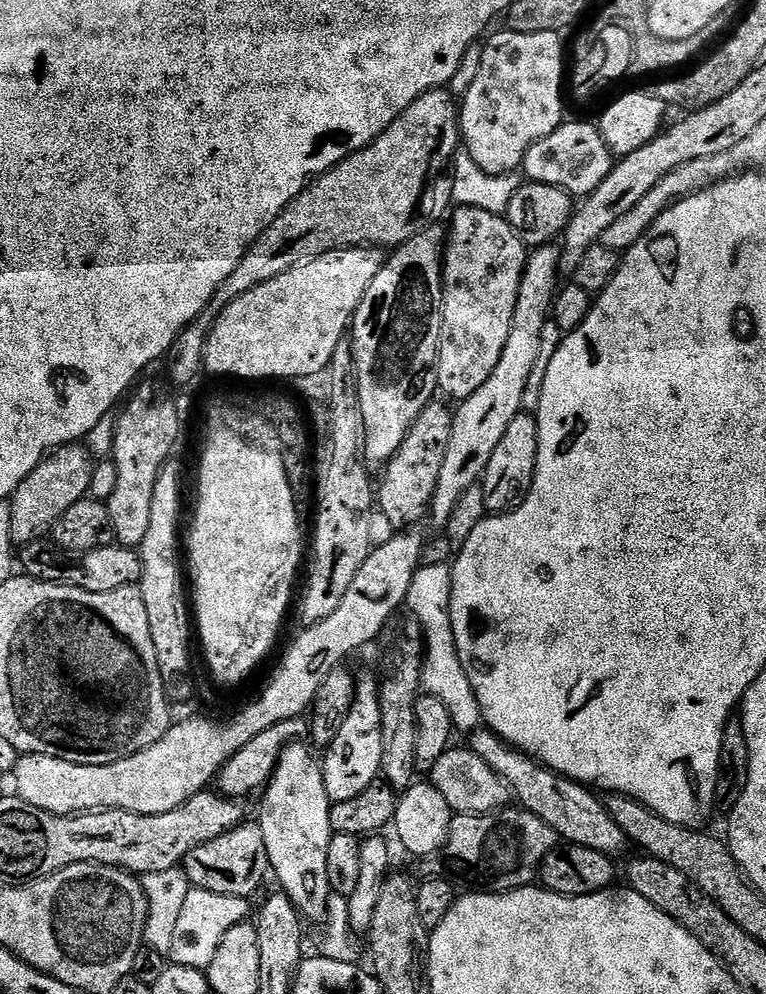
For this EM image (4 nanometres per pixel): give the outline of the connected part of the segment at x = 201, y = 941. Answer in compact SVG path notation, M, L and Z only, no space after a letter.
M192 888L183 903L178 926L175 927L173 948L170 953L172 964L206 970L214 962L214 954L228 930L245 923L248 916L249 901L243 896L214 894L210 890Z

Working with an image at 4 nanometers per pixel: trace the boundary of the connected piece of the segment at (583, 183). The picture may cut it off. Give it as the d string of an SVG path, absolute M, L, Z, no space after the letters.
M571 120L556 128L554 134L530 146L524 156L522 172L533 184L558 186L573 198L583 198L602 186L606 174L610 174L612 169L614 155L595 123L583 124L580 120Z

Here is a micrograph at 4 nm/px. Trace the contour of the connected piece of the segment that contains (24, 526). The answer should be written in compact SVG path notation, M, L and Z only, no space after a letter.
M80 442L57 448L40 461L40 465L16 487L16 491L10 497L10 530L13 545L23 546L43 541L51 533L58 518L62 518L62 514L66 514L66 510L70 510L74 502L89 495L92 464L93 457L89 456L87 447Z

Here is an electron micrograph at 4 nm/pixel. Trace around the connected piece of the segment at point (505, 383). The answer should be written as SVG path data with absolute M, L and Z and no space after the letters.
M556 246L529 251L522 286L518 290L518 306L514 306L514 318L510 322L510 335L506 337L502 358L498 358L498 366L494 366L494 374L486 378L486 383L479 390L474 390L470 398L459 401L457 408L460 409L455 409L450 442L430 509L430 521L438 530L446 528L459 499L481 483L498 442L502 442L510 422L521 415L526 385L530 383L530 374L534 374L534 366L538 363L538 350L542 350L542 330L546 330L546 322L553 319L556 293L562 284L560 253L561 249Z

